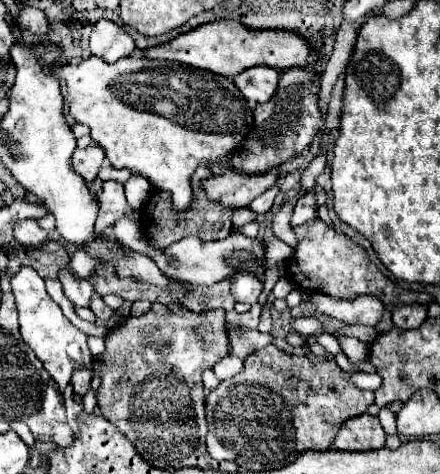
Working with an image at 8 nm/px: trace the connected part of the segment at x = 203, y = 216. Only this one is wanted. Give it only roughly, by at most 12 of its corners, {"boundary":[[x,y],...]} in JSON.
{"boundary":[[193,174],[199,198],[173,212],[169,194],[153,192],[141,208],[147,244],[165,250],[185,236],[227,238],[233,208],[209,200]]}

